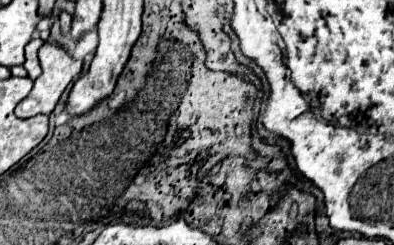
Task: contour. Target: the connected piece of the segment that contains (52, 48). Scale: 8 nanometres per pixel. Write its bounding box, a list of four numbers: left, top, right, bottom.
[16,42,82,118]

